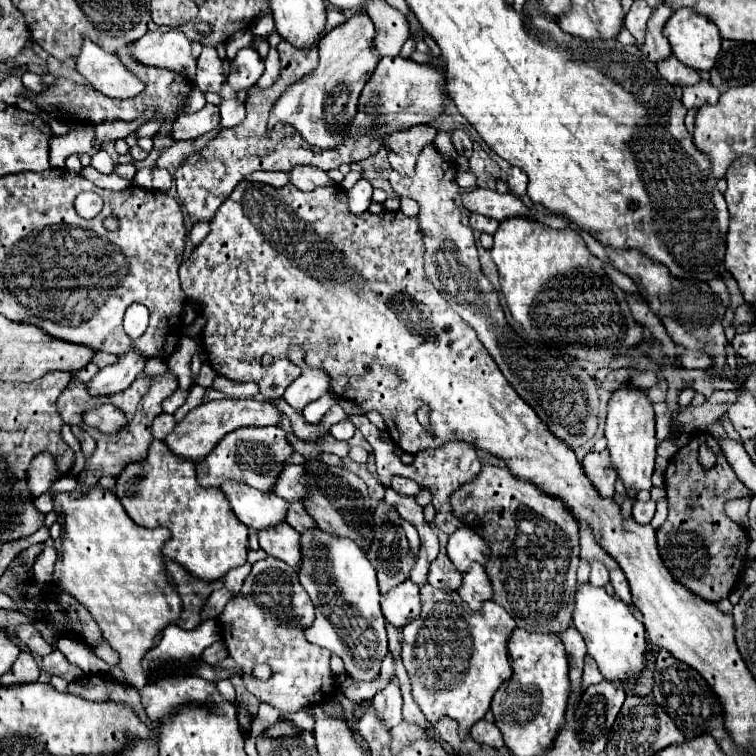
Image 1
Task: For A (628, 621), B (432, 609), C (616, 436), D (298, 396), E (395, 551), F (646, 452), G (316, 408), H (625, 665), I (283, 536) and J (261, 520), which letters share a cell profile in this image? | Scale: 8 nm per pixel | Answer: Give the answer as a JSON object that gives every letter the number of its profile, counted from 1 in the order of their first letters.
{"A":1,"B":2,"C":3,"D":4,"E":5,"F":3,"G":6,"H":1,"I":7,"J":8}

